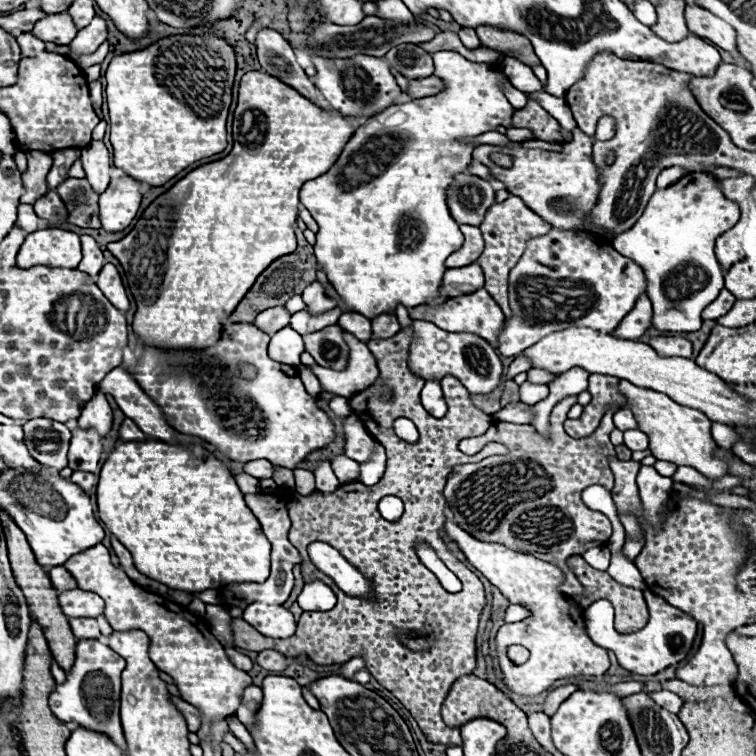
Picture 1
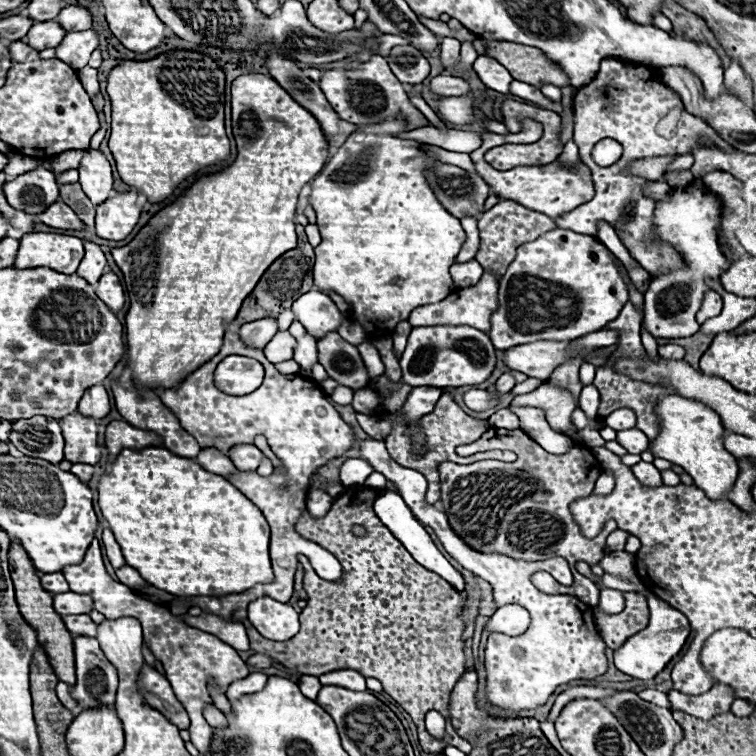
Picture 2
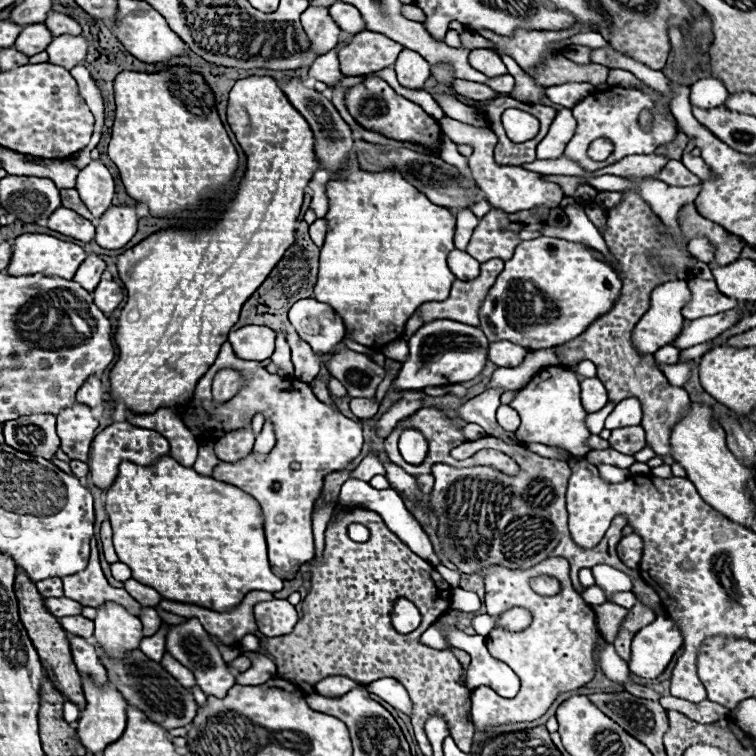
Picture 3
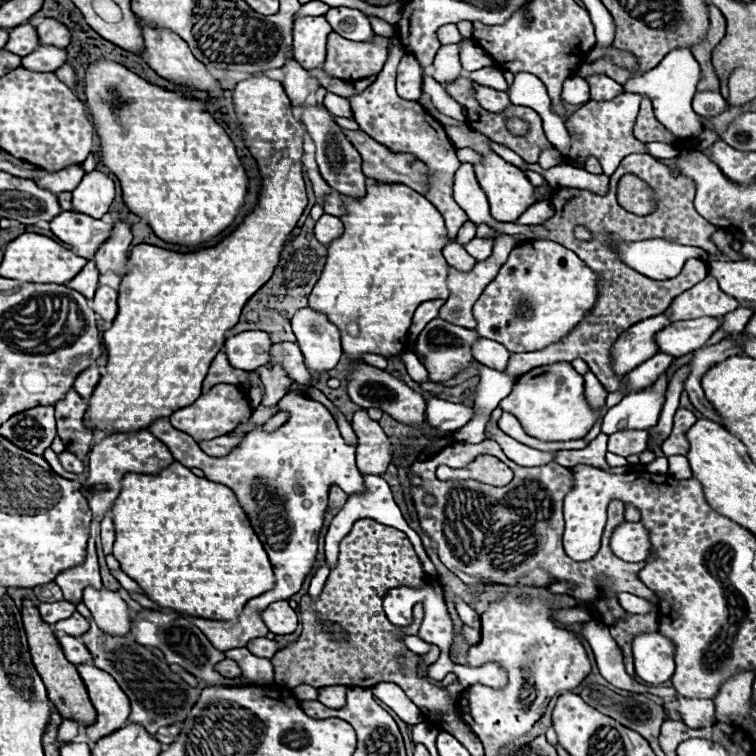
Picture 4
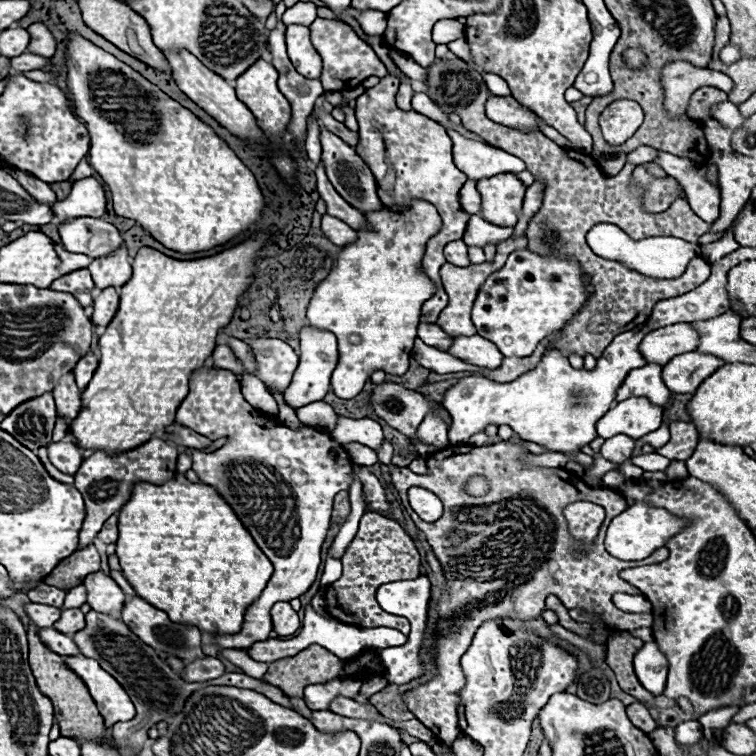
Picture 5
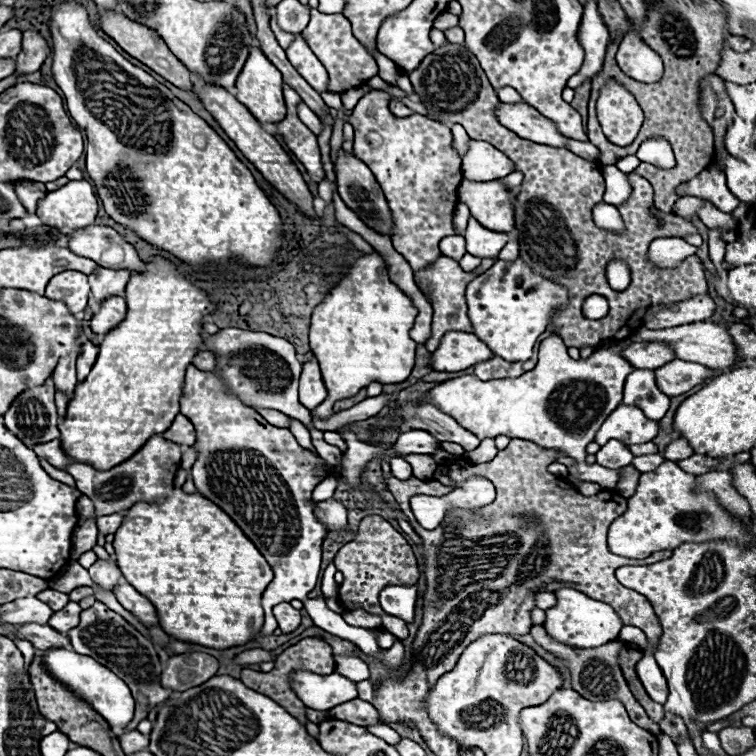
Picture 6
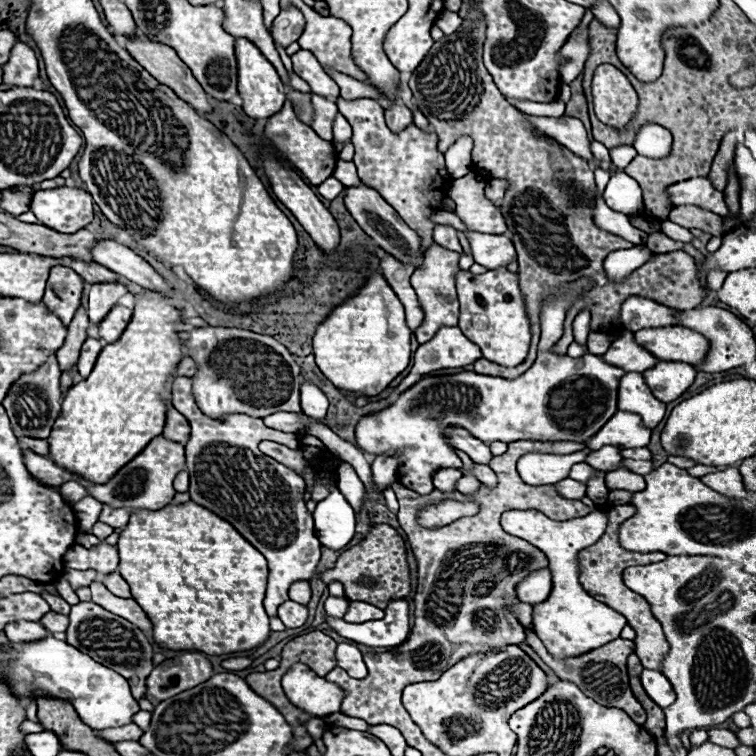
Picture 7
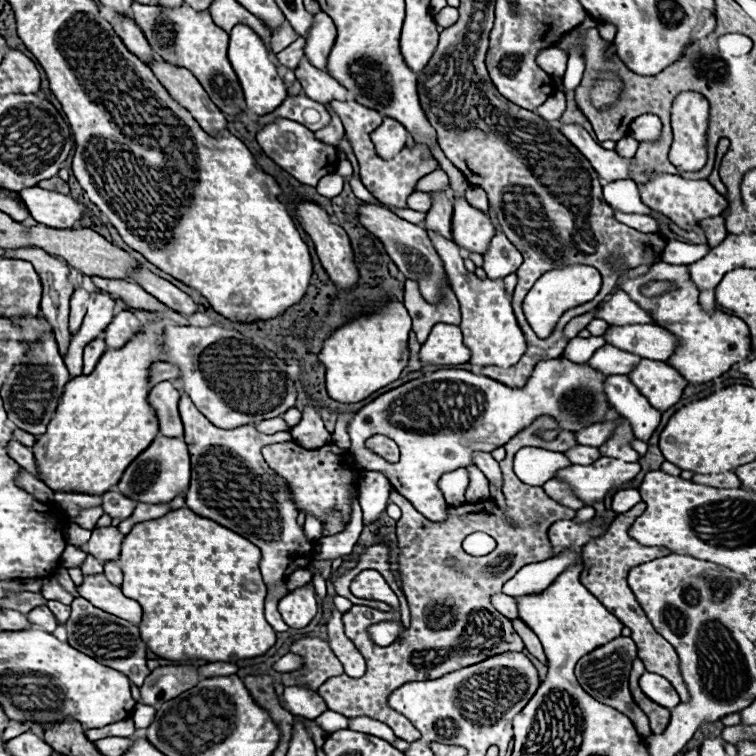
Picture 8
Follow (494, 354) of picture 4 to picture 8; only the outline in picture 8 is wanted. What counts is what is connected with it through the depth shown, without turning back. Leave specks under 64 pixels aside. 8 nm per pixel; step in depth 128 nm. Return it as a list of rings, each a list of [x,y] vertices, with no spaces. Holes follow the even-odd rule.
[[[436,324],[428,340],[420,348],[422,366],[458,366],[470,360],[470,352],[462,342],[462,332],[452,324]]]

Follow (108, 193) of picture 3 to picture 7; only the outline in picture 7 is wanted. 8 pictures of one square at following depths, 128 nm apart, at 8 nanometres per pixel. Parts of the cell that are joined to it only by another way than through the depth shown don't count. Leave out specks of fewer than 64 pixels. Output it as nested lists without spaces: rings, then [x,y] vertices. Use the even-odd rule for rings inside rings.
[[[60,186],[60,188],[50,188],[50,190],[38,190],[32,196],[30,208],[44,226],[56,228],[58,232],[76,232],[76,230],[88,226],[94,218],[92,196],[86,190],[76,188],[76,186]]]

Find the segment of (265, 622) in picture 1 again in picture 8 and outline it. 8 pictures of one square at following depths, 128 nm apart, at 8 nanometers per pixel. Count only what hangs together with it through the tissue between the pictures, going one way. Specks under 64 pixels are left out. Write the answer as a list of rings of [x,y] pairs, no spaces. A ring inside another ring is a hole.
[[[306,584],[304,588],[286,594],[278,602],[278,612],[282,614],[282,620],[290,628],[304,628],[306,624],[310,624],[310,620],[316,616],[316,610],[318,606],[316,606],[312,584]]]

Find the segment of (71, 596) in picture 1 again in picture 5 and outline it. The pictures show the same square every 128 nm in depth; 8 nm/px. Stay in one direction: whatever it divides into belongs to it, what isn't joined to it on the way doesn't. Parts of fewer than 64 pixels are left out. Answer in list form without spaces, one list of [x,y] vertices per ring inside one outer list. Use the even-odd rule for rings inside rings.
[[[36,602],[26,604],[24,610],[26,610],[26,614],[30,616],[32,624],[38,626],[38,628],[48,628],[48,626],[52,626],[56,620],[60,620],[60,612],[62,612],[62,608],[48,606],[48,604],[36,604]]]

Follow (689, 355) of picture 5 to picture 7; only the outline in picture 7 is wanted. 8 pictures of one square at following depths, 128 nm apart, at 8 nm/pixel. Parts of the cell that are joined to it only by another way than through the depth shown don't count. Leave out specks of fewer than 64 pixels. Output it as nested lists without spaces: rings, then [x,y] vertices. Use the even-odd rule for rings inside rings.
[[[658,362],[644,378],[658,400],[672,402],[694,382],[696,368],[686,362]]]

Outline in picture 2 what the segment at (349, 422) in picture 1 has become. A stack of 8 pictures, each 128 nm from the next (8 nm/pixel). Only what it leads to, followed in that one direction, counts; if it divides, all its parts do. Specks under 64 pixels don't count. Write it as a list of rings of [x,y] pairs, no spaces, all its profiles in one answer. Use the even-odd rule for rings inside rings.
[[[360,440],[360,456],[370,466],[374,466],[376,472],[382,472],[388,480],[392,480],[404,502],[410,506],[414,516],[430,526],[448,554],[456,558],[466,570],[480,576],[482,580],[492,584],[494,602],[498,606],[504,604],[520,604],[530,612],[530,626],[520,636],[504,636],[503,633],[492,632],[486,644],[486,670],[488,670],[488,686],[486,686],[486,700],[500,708],[538,708],[546,704],[548,696],[558,688],[560,684],[568,684],[570,680],[594,680],[596,676],[602,676],[608,670],[608,658],[606,658],[606,644],[600,638],[596,626],[594,626],[594,614],[588,604],[582,604],[576,596],[568,594],[544,594],[532,584],[532,574],[546,570],[550,572],[562,586],[572,584],[572,574],[568,568],[568,562],[564,558],[548,558],[548,560],[516,560],[504,554],[488,554],[488,552],[476,552],[474,548],[468,548],[460,536],[450,528],[448,516],[434,506],[424,502],[426,494],[426,478],[416,472],[398,466],[394,460],[390,460],[384,442],[380,440]],[[514,648],[522,648],[524,656],[516,656]]]

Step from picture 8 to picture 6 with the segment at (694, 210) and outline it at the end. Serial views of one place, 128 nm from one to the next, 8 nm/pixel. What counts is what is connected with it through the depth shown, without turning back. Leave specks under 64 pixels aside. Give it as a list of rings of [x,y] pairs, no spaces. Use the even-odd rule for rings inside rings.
[[[716,162],[710,164],[704,172],[700,172],[690,182],[682,184],[678,192],[680,196],[700,196],[712,200],[712,204],[716,204],[716,208],[720,208],[726,214],[730,214],[740,204],[740,200],[728,190],[726,176]]]

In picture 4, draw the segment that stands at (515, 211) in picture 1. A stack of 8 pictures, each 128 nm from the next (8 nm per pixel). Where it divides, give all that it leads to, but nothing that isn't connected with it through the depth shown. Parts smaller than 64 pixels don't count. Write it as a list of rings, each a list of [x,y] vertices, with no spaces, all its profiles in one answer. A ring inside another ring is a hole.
[[[474,238],[470,244],[464,246],[468,250],[470,256],[474,256],[476,260],[486,260],[492,254],[494,248],[494,238]]]

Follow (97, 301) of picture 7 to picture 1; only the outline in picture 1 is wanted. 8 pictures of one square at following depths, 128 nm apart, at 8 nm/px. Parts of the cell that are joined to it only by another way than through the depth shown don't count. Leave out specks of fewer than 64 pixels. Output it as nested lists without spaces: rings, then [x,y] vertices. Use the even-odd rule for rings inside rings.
[[[130,176],[114,178],[106,192],[100,194],[100,220],[108,232],[120,232],[132,224],[140,208],[142,182]]]

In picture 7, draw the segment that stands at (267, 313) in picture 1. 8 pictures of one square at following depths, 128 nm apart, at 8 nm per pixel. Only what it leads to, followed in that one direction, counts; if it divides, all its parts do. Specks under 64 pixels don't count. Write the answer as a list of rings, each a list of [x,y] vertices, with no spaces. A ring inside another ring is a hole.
[[[186,356],[176,368],[176,376],[194,376],[194,374],[196,374],[196,362],[190,360],[190,356]]]

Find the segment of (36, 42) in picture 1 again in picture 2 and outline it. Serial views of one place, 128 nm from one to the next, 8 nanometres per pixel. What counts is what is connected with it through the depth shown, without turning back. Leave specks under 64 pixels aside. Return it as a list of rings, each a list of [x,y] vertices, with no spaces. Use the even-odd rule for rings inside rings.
[[[16,40],[10,44],[10,54],[12,54],[12,60],[14,62],[32,62],[38,58],[38,50],[34,50],[32,46],[24,44],[22,40]]]

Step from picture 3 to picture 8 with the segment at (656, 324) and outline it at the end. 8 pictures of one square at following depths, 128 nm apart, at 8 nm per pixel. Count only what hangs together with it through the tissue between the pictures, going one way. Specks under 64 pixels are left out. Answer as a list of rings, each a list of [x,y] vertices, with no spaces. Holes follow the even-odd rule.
[[[566,266],[566,268],[560,268],[560,270],[550,270],[544,276],[540,276],[540,280],[536,280],[532,290],[524,298],[522,308],[524,308],[526,320],[530,322],[532,330],[540,338],[550,336],[552,328],[556,326],[556,320],[560,320],[560,316],[568,308],[576,308],[576,306],[592,300],[598,294],[601,285],[601,274],[592,266]],[[566,358],[542,360],[540,364],[536,364],[524,388],[510,388],[468,370],[436,370],[422,378],[410,380],[390,392],[384,392],[374,402],[360,408],[348,424],[348,434],[352,442],[348,450],[364,470],[384,472],[392,482],[394,490],[406,496],[414,504],[414,508],[422,512],[428,520],[442,522],[446,518],[446,502],[442,498],[442,492],[438,490],[438,480],[442,474],[472,464],[472,452],[476,450],[492,452],[494,448],[504,446],[512,436],[516,436],[516,432],[524,430],[526,424],[532,424],[532,420],[542,414],[552,416],[558,422],[558,428],[568,432],[578,432],[586,426],[602,422],[610,410],[610,402],[604,392],[604,376],[608,374],[594,370],[588,364],[570,362]],[[374,434],[388,436],[398,444],[400,460],[396,464],[388,464],[386,460],[382,460],[382,456],[376,456],[366,448],[364,442]]]

